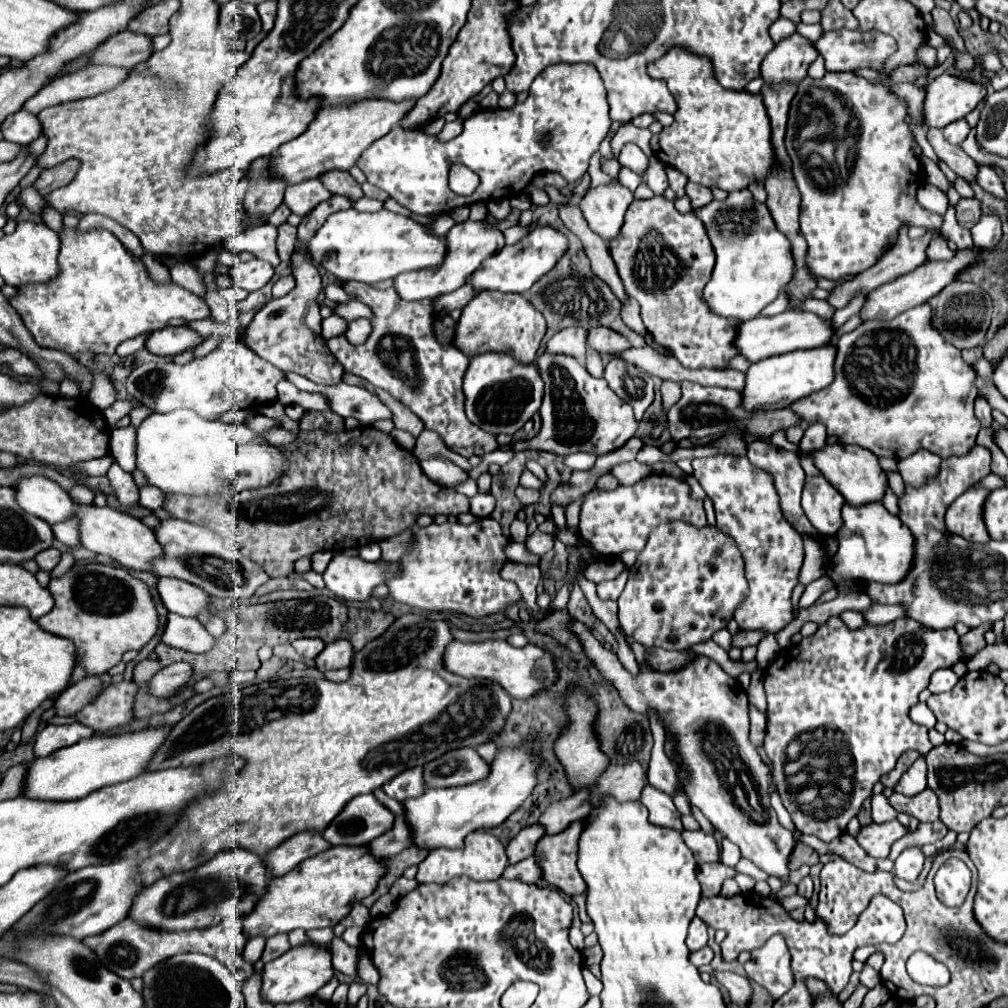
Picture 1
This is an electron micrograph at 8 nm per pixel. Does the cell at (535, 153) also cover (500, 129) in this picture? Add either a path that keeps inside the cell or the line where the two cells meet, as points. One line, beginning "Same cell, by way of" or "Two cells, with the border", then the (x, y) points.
Same cell, by way of (531, 143), (519, 146)

